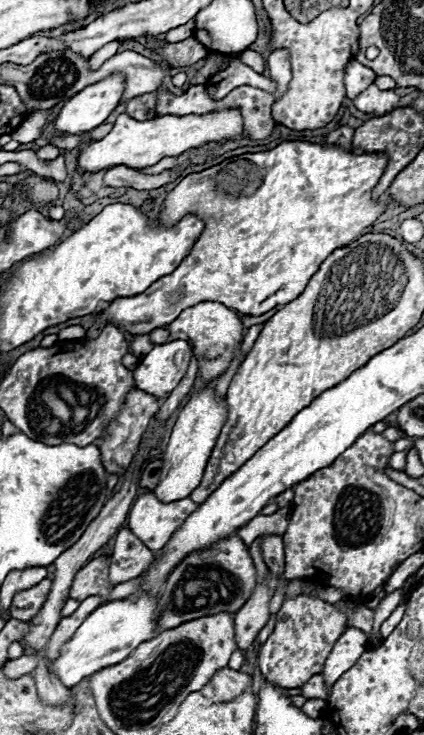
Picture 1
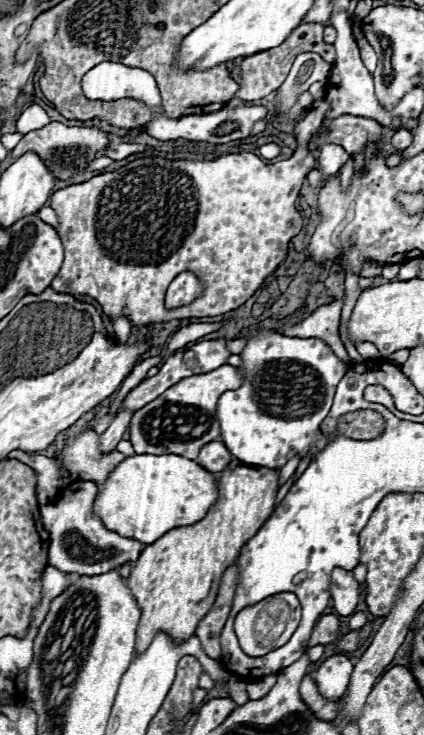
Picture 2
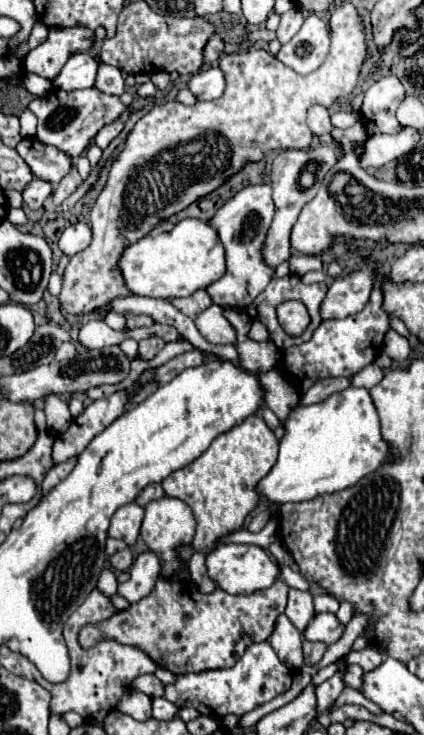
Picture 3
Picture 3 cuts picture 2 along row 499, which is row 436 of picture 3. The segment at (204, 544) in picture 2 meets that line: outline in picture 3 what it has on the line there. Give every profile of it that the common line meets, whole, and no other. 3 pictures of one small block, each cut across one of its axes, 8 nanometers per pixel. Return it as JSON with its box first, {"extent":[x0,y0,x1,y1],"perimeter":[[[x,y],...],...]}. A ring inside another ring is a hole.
{"extent":[162,414,278,594],"perimeter":[[[252,414],[242,424],[220,434],[210,448],[198,456],[192,464],[182,470],[172,472],[162,488],[166,496],[186,502],[196,516],[196,536],[192,542],[194,554],[188,562],[190,578],[196,582],[198,590],[208,594],[216,588],[206,570],[206,556],[216,548],[222,536],[228,536],[244,526],[246,516],[258,506],[258,482],[272,470],[278,458],[278,440],[266,422]]]}

